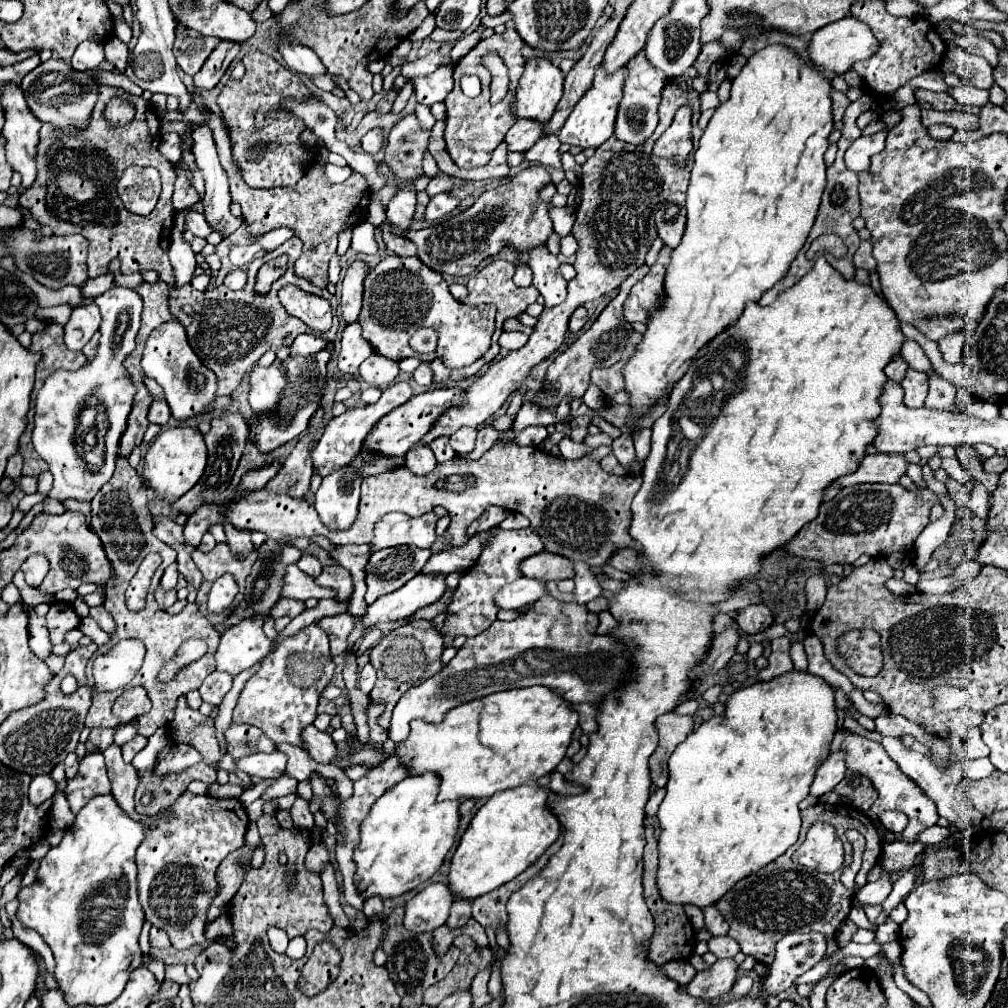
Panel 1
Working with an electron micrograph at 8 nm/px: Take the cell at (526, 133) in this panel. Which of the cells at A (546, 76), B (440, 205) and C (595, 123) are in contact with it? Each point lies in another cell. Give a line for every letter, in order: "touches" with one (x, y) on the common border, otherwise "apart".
A: touches (531, 120)
B: apart
C: apart

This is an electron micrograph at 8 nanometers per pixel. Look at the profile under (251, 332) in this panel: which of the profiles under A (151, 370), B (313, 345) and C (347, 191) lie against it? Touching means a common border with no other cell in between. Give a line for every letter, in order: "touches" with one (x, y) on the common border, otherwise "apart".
A: touches (198, 355)
B: touches (310, 334)
C: touches (296, 259)

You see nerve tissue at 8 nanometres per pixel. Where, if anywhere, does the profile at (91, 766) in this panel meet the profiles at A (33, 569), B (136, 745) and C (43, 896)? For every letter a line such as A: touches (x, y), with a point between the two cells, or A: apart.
A: apart
B: apart
C: touches (90, 798)

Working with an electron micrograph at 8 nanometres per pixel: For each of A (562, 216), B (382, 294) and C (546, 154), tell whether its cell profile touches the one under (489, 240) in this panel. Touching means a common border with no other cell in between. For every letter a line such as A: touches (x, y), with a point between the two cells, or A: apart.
A: touches (551, 218)
B: touches (427, 266)
C: touches (542, 166)

